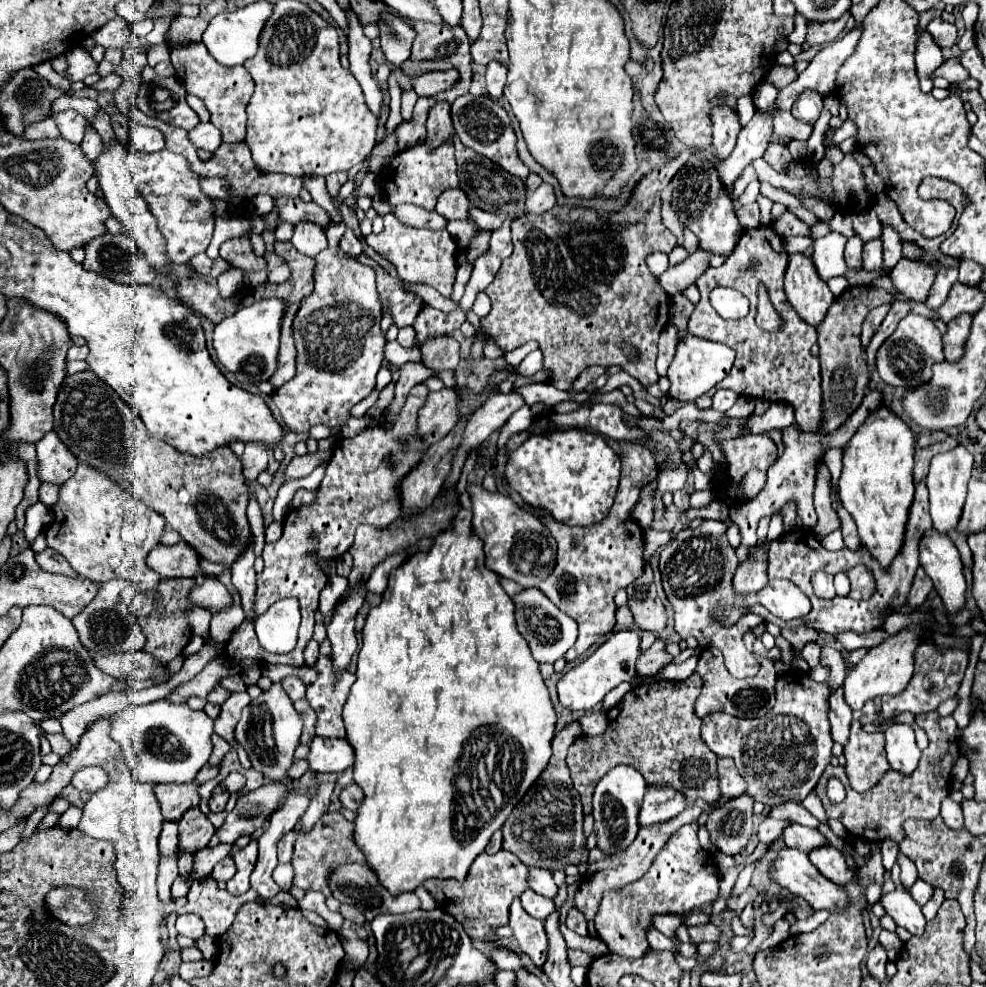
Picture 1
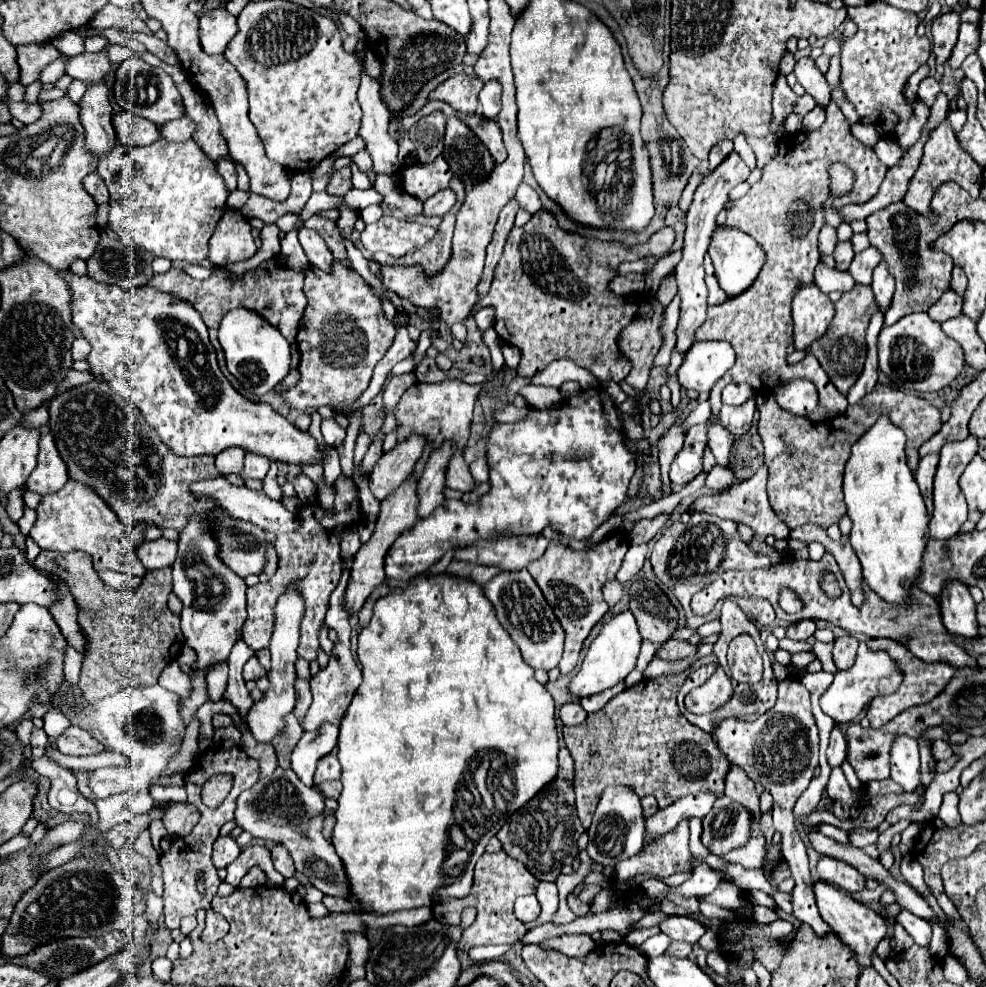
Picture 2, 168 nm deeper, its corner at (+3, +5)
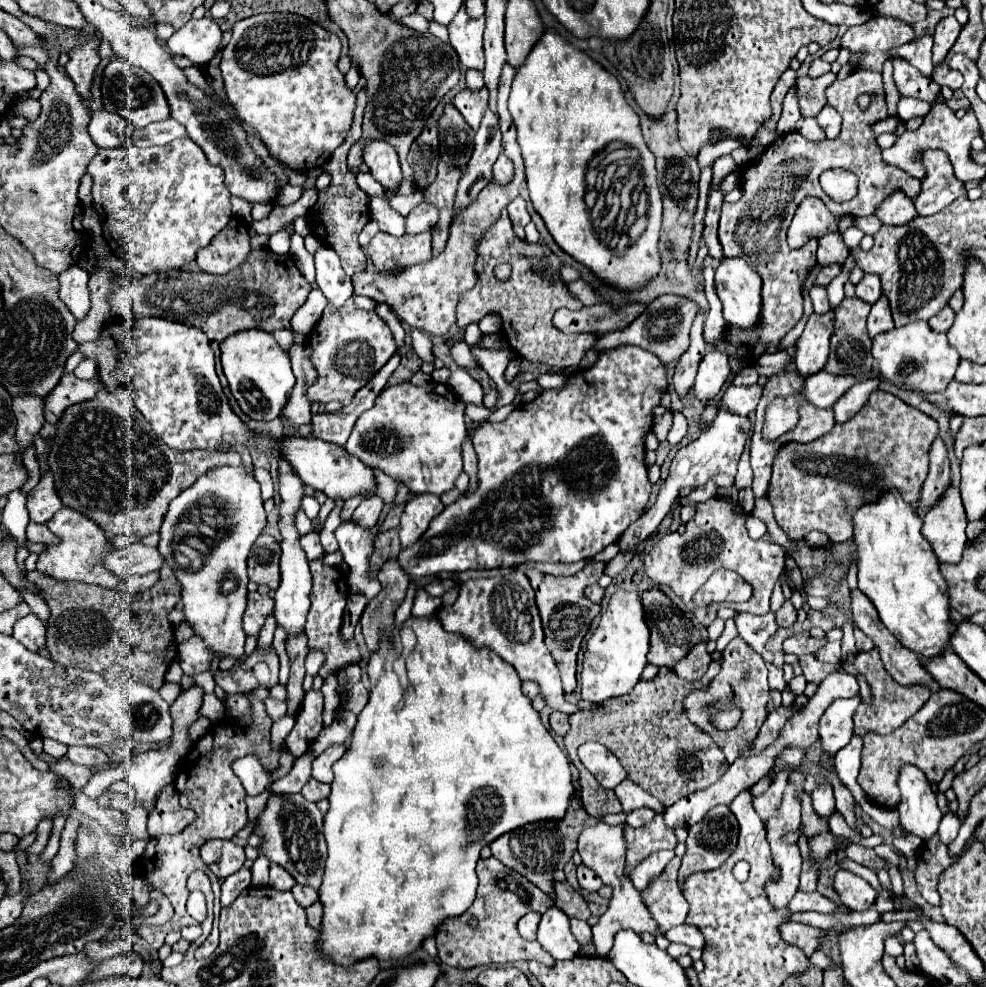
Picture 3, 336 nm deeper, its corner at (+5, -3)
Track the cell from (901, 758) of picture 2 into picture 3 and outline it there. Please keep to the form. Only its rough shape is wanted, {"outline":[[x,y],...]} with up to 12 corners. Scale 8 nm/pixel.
{"outline":[[924,772],[898,776],[902,828],[928,840],[942,812]]}

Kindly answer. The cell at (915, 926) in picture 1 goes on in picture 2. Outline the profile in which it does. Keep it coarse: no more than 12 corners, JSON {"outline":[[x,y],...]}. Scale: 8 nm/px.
{"outline":[[902,908],[896,922],[918,946],[930,944],[932,926]]}

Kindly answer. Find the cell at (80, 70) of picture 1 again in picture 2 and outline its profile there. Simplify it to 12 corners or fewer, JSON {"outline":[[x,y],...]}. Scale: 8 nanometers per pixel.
{"outline":[[66,56],[42,68],[40,82],[54,84],[64,74]]}

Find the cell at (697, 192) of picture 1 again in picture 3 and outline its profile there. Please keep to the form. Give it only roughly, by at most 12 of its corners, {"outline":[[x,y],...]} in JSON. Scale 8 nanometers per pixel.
{"outline":[[722,258],[716,294],[724,318],[752,328],[760,276],[740,258]]}

